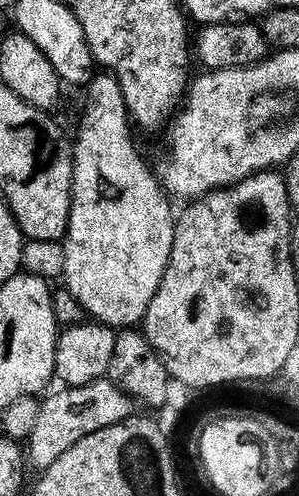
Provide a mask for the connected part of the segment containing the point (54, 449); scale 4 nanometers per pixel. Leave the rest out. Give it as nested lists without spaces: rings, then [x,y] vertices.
[[[104,376],[93,380],[89,384],[80,386],[63,386],[56,394],[48,393],[35,419],[31,422],[31,435],[25,441],[25,458],[35,472],[42,472],[61,456],[77,440],[89,436],[89,432],[97,432],[101,428],[109,428],[109,424],[123,422],[136,413],[136,399],[126,394],[116,382]]]

